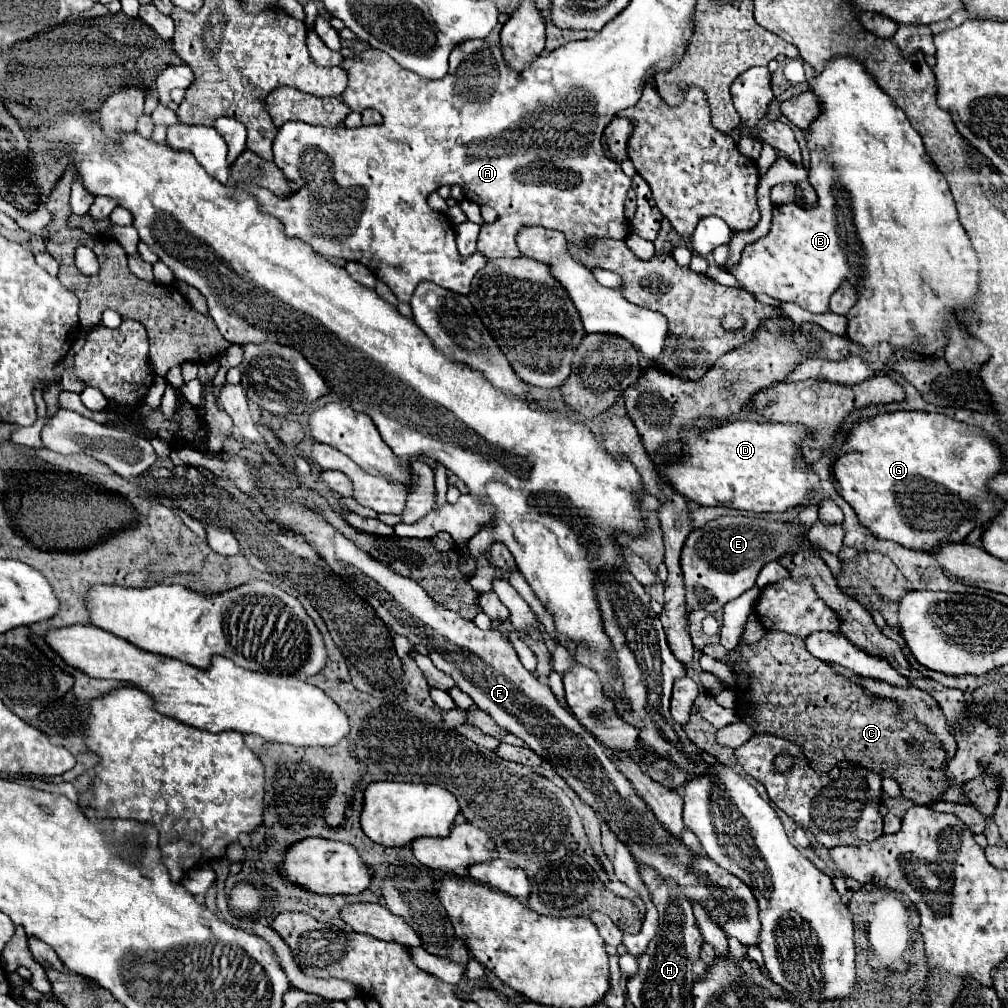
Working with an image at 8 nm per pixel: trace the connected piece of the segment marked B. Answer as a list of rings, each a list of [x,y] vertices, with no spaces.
[[[834,58],[828,62],[826,70],[822,74],[816,74],[810,80],[812,92],[818,94],[818,98],[822,100],[822,114],[818,116],[818,120],[810,126],[808,130],[808,148],[810,148],[810,184],[816,190],[816,204],[812,208],[806,206],[796,206],[794,202],[786,202],[786,204],[778,204],[772,210],[772,226],[770,232],[766,236],[762,236],[756,242],[750,242],[744,250],[742,250],[742,262],[738,264],[738,268],[732,272],[748,292],[754,290],[754,294],[768,294],[772,298],[778,300],[792,300],[796,304],[800,304],[802,308],[814,314],[824,314],[829,311],[830,296],[836,292],[836,288],[840,288],[840,284],[846,280],[850,282],[856,292],[858,292],[858,300],[856,304],[850,308],[850,312],[846,314],[848,318],[848,336],[854,342],[860,342],[864,346],[874,346],[880,342],[888,342],[894,350],[914,350],[918,356],[922,358],[934,358],[934,356],[942,356],[944,348],[948,344],[946,338],[946,324],[948,318],[964,318],[972,312],[972,308],[978,306],[978,288],[976,288],[976,256],[972,252],[972,244],[968,234],[964,232],[960,220],[958,220],[958,212],[954,206],[954,198],[950,194],[948,182],[946,178],[934,168],[934,164],[930,164],[930,156],[924,150],[922,138],[920,134],[910,126],[906,114],[894,104],[894,100],[890,100],[890,96],[886,96],[886,92],[882,92],[876,84],[876,80],[862,68],[862,62],[854,60],[854,58]]]

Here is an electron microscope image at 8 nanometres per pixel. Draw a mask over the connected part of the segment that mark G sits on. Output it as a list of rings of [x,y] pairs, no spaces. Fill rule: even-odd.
[[[886,412],[886,414],[878,414],[874,418],[860,418],[860,420],[856,420],[852,424],[852,430],[848,432],[846,442],[840,448],[840,452],[836,452],[832,456],[834,456],[834,464],[832,464],[832,468],[834,468],[834,474],[832,474],[834,488],[854,508],[854,512],[856,512],[858,520],[862,522],[862,526],[866,526],[876,538],[898,542],[900,546],[906,546],[910,550],[926,550],[926,552],[930,552],[934,546],[940,546],[944,542],[944,534],[946,534],[946,542],[962,542],[976,526],[986,526],[996,516],[996,510],[994,510],[996,496],[986,490],[986,480],[990,480],[998,472],[1004,472],[1004,462],[1002,462],[1000,450],[988,436],[968,432],[968,424],[958,422],[958,420],[954,420],[950,416],[930,414],[930,412]],[[954,450],[962,450],[960,456],[956,456]]]

